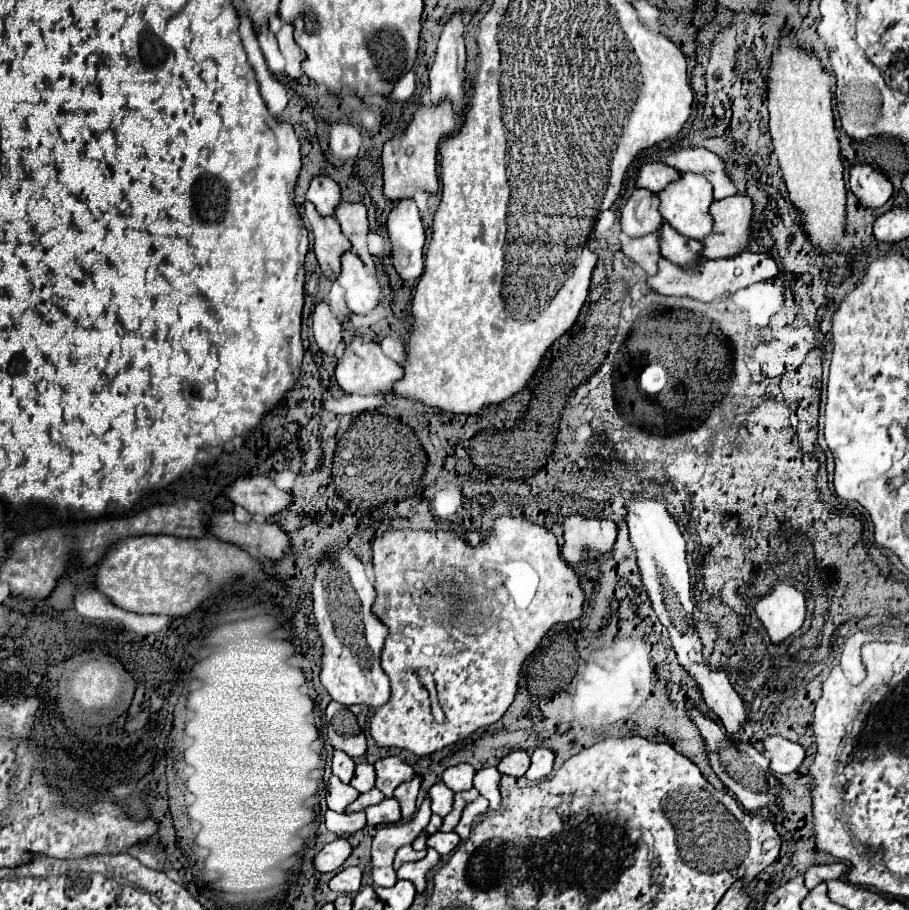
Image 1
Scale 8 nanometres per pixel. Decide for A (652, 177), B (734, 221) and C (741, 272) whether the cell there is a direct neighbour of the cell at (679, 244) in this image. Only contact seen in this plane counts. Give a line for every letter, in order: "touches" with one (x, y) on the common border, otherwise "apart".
A: apart
B: touches (702, 249)
C: touches (682, 266)

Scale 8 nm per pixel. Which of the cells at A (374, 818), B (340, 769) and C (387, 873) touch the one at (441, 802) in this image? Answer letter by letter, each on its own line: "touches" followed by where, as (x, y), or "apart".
A: apart
B: apart
C: touches (430, 804)

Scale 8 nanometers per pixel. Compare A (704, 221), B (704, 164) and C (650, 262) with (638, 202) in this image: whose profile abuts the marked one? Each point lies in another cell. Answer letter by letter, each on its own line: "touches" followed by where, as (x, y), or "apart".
A: touches (659, 207)
B: apart
C: touches (649, 234)

